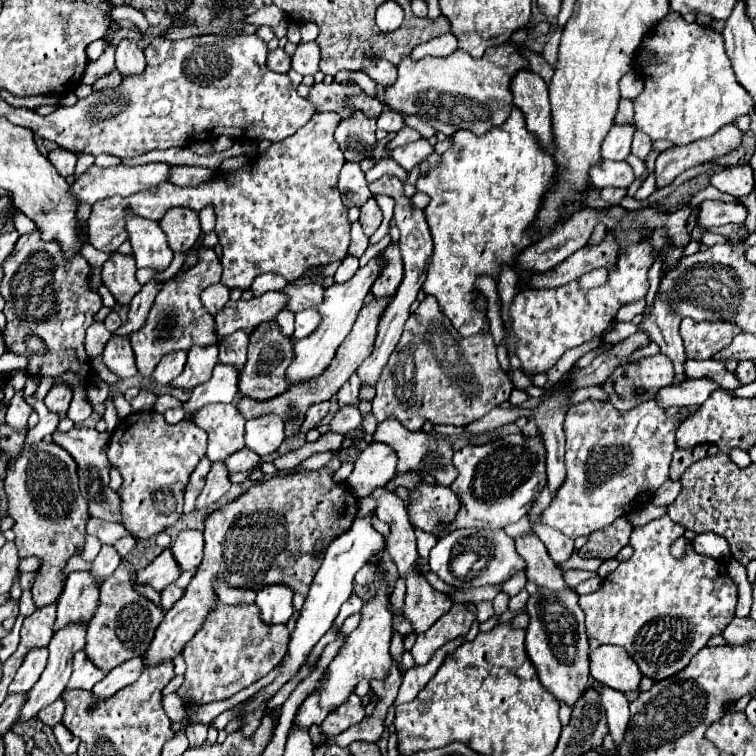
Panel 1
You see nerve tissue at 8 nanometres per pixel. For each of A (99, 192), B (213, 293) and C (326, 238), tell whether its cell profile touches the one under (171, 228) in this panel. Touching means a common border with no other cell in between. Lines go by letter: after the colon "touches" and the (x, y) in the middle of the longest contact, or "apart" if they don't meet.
A: apart
B: apart
C: touches (179, 206)

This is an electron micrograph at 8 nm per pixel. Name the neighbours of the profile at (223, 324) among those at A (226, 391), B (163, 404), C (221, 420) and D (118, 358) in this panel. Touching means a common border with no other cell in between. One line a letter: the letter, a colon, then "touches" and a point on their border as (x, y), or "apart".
A: apart
B: apart
C: apart
D: apart

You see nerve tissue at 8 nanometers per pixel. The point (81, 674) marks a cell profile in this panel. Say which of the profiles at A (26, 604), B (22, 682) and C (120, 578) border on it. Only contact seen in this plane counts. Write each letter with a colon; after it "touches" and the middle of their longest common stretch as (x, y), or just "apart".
A: apart
B: apart
C: touches (93, 662)

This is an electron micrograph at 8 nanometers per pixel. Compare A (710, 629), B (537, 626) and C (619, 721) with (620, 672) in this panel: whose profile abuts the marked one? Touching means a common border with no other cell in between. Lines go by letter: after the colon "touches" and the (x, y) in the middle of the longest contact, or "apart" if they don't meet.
A: touches (627, 654)
B: touches (589, 666)
C: touches (608, 686)

